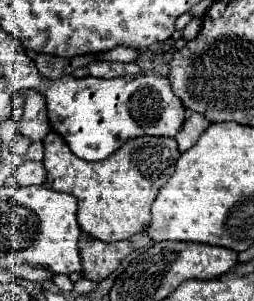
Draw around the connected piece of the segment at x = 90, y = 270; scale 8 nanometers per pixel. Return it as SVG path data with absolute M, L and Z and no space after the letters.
M82 232L80 240L78 240L78 252L80 252L80 260L82 260L82 270L80 274L88 280L100 282L104 278L108 278L118 264L132 252L148 248L152 244L150 236L146 232L138 232L122 242L102 242L102 240L94 240L90 236L86 236L86 232Z

